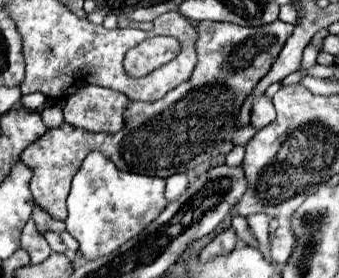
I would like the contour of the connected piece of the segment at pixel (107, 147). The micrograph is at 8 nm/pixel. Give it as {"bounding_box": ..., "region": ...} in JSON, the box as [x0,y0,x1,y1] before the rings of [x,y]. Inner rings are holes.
{"bounding_box":[21,21,293,221],"region":[[[201,21],[195,29],[197,65],[191,79],[175,87],[163,99],[151,103],[129,101],[123,111],[125,125],[119,133],[93,133],[63,123],[57,129],[49,129],[43,137],[39,137],[23,151],[21,161],[33,169],[33,199],[53,219],[63,221],[67,217],[65,201],[71,189],[73,175],[91,151],[101,151],[121,171],[155,175],[163,179],[175,173],[185,173],[209,161],[213,157],[215,147],[235,129],[235,121],[245,97],[271,69],[287,37],[293,33],[293,25],[283,21],[275,21],[261,27]],[[231,53],[233,67],[229,63]]]}

